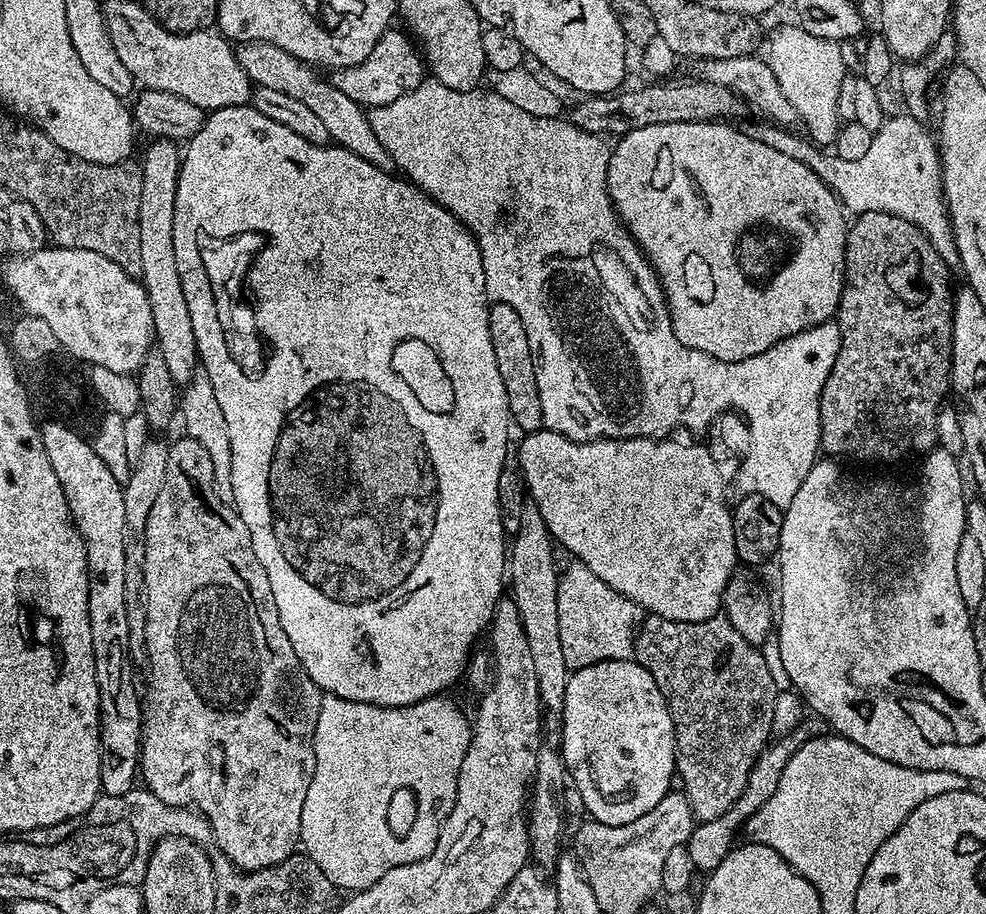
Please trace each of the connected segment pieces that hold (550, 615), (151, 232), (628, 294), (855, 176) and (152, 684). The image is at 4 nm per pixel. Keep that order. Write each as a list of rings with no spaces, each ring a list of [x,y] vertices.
[[[528,500],[523,506],[520,528],[513,535],[512,540],[518,544],[524,543],[525,550],[532,553],[516,552],[513,556],[511,553],[510,588],[516,591],[514,599],[518,606],[518,614],[524,623],[526,642],[530,645],[530,655],[534,658],[534,674],[538,678],[541,705],[547,711],[549,708],[550,711],[560,714],[564,710],[570,671],[565,659],[562,658],[562,643],[558,636],[558,590],[556,589],[558,568],[552,565],[553,541],[548,538],[535,540],[529,534],[532,530],[530,526],[532,523],[541,534],[547,533],[548,527],[542,519],[541,512],[535,503]]]
[[[156,138],[151,143],[144,152],[144,160],[139,161],[142,196],[138,206],[138,243],[142,253],[142,270],[138,279],[150,298],[155,347],[162,358],[166,358],[166,367],[170,370],[173,384],[183,386],[191,382],[198,357],[190,309],[186,307],[186,294],[182,294],[178,262],[174,262],[174,198],[182,152],[174,140]]]
[[[425,78],[417,88],[402,94],[402,98],[394,98],[394,102],[386,106],[371,109],[368,112],[368,121],[374,134],[378,134],[378,142],[382,142],[382,146],[390,154],[393,165],[397,169],[401,168],[399,171],[416,187],[422,189],[431,200],[436,200],[443,208],[450,210],[450,214],[454,214],[467,226],[482,254],[482,270],[486,274],[489,301],[505,304],[518,310],[518,318],[522,318],[522,326],[526,326],[526,338],[530,338],[530,346],[535,350],[544,428],[576,440],[580,444],[585,444],[587,440],[626,440],[630,436],[663,433],[664,429],[677,425],[683,420],[693,425],[704,424],[721,408],[733,403],[739,408],[744,408],[744,412],[751,416],[755,439],[762,450],[762,458],[756,458],[756,462],[748,462],[745,465],[744,473],[740,475],[742,486],[747,486],[752,492],[770,498],[774,506],[788,508],[790,502],[794,502],[794,494],[798,494],[798,486],[802,486],[806,474],[810,474],[821,451],[820,399],[822,386],[826,386],[826,378],[830,378],[830,370],[838,358],[839,323],[831,319],[825,324],[802,330],[770,346],[770,350],[762,354],[754,354],[754,358],[746,358],[742,362],[722,362],[710,354],[702,354],[702,350],[682,346],[682,342],[678,342],[672,329],[672,319],[668,313],[668,303],[664,301],[664,290],[660,287],[660,279],[644,259],[640,249],[636,247],[635,240],[620,220],[616,207],[612,205],[612,199],[608,193],[609,145],[604,145],[607,143],[601,137],[574,126],[571,119],[555,116],[538,118],[534,114],[526,114],[526,110],[514,106],[512,100],[502,98],[494,90],[480,91],[450,90],[450,86],[442,86],[442,82],[434,78]]]
[[[911,114],[889,116],[884,122],[873,133],[865,156],[856,159],[844,159],[835,152],[826,154],[823,147],[813,144],[807,137],[800,137],[792,133],[792,130],[770,122],[741,123],[739,129],[748,138],[763,142],[789,155],[794,161],[809,166],[835,192],[849,213],[856,216],[862,213],[890,213],[892,216],[906,218],[928,234],[936,247],[953,247],[955,240],[943,197],[941,159],[935,137],[932,134],[930,136],[924,128],[926,126]]]
[[[187,434],[181,435],[181,440],[171,441],[168,444],[168,457],[166,458],[166,482],[162,482],[162,490],[154,507],[150,509],[150,518],[146,518],[146,562],[144,563],[144,593],[146,594],[146,669],[148,668],[148,693],[142,696],[142,711],[144,714],[144,727],[142,729],[142,747],[140,750],[139,771],[142,773],[143,783],[166,804],[177,803],[176,796],[185,796],[185,801],[191,802],[205,818],[212,828],[212,838],[217,846],[237,865],[241,872],[261,872],[264,868],[275,868],[285,858],[293,855],[300,844],[300,827],[302,826],[302,802],[306,802],[306,790],[310,790],[310,782],[314,778],[316,759],[314,758],[314,726],[318,726],[318,710],[320,709],[321,690],[317,684],[306,674],[302,662],[298,662],[298,654],[294,654],[294,646],[290,646],[290,638],[286,638],[286,630],[282,630],[282,622],[278,618],[278,606],[274,606],[274,594],[270,590],[270,578],[266,578],[266,570],[262,570],[262,562],[258,562],[258,554],[254,554],[254,546],[250,538],[250,530],[246,530],[246,522],[236,513],[232,504],[224,504],[222,498],[214,490],[214,465],[210,463],[210,454],[206,454],[202,442],[190,438]]]

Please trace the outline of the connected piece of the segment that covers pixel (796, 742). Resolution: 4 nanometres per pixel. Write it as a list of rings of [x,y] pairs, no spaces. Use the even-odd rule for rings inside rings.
[[[802,722],[796,728],[792,728],[791,731],[779,735],[760,752],[758,759],[751,768],[746,790],[739,796],[738,801],[730,806],[730,810],[724,811],[718,818],[701,821],[693,827],[686,847],[691,856],[692,865],[697,871],[702,870],[701,873],[707,874],[716,869],[728,851],[731,851],[735,843],[733,840],[736,832],[738,834],[745,821],[752,817],[758,809],[761,809],[766,804],[767,799],[774,794],[778,788],[778,781],[782,776],[782,772],[786,768],[786,763],[805,741],[811,739],[812,730],[807,724]]]

